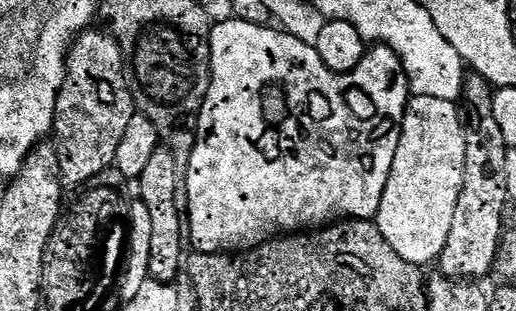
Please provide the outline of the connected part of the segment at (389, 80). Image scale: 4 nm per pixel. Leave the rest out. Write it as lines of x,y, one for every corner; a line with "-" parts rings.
227,18
220,23
218,21
211,27
210,32
210,89
206,95
206,101
202,107
202,113
198,119
198,137
194,143
194,149
190,155
190,159
184,168
184,204
188,209
188,240
195,245
193,246
200,252
228,252
231,254
241,254
249,249
256,248
260,244
266,243
267,240
275,239
279,235
278,228
286,228
282,230
314,230
319,226
329,225
331,222
341,221
343,218
353,218
356,220
374,220
380,210
380,198
384,194
384,186
388,182
388,174
392,170
392,158
396,158
396,146
400,142
400,134
402,133
401,122
406,113
406,104
410,100
412,93
410,90
410,79
406,77
406,71
402,65
401,58
394,53
393,50
385,46
374,46
367,51
366,57
360,62
360,66
356,66
356,70
348,73
338,73
329,70
324,65
324,60
320,58
320,54
315,45
302,42
289,32
271,26
244,22
243,20
235,20

